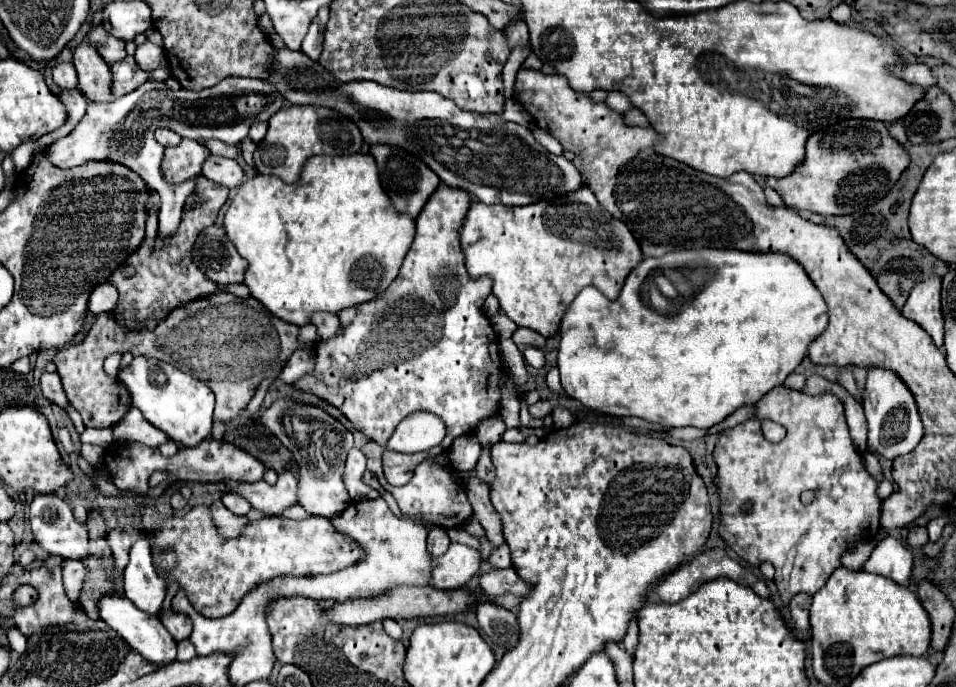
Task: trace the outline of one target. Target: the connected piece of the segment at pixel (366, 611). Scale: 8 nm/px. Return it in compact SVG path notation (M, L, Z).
M396 586L386 594L374 600L348 600L344 604L334 604L328 608L324 618L336 624L370 624L374 620L384 618L424 618L424 616L444 616L462 612L472 602L472 596L466 590L436 590L436 588L422 588L422 586Z

